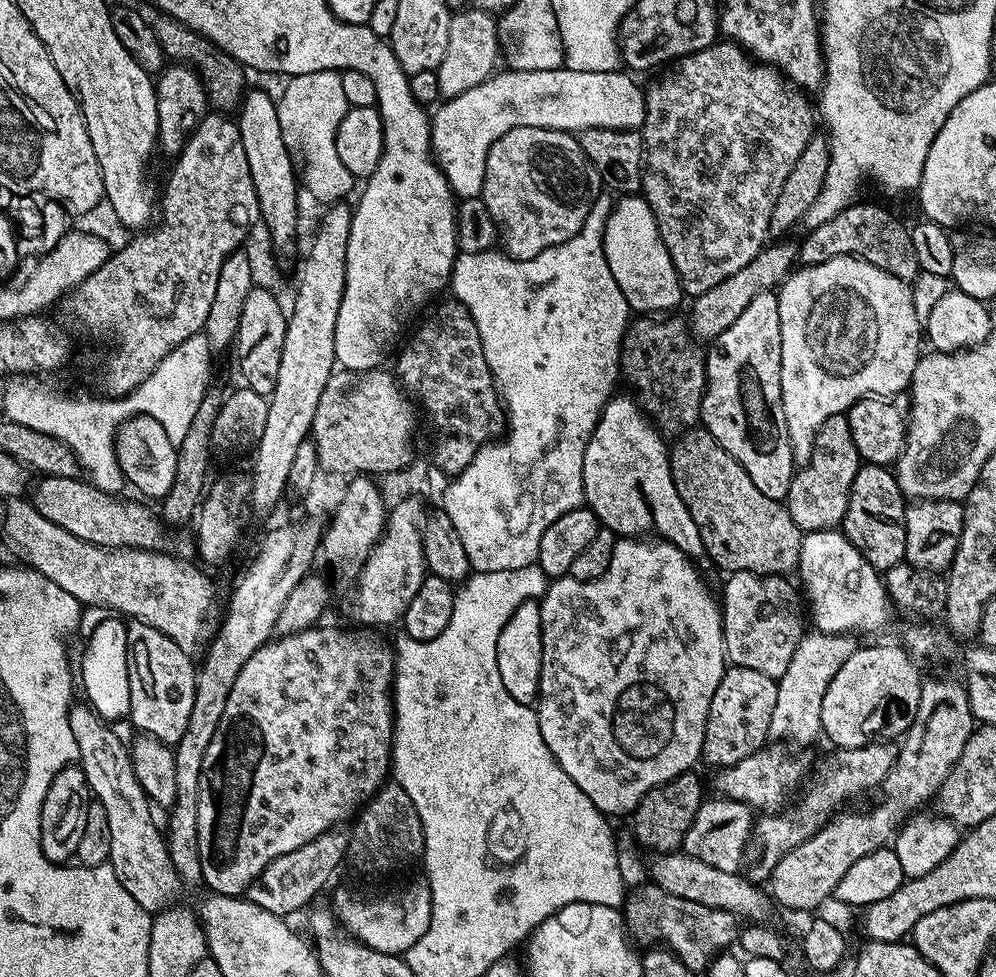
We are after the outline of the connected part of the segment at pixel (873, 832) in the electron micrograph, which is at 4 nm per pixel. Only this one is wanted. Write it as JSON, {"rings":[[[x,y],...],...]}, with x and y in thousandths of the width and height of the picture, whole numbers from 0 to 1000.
{"rings":[[[929,695],[924,702],[922,727],[913,741],[916,742],[912,745],[912,754],[903,763],[901,778],[886,803],[888,820],[872,831],[840,834],[813,859],[797,866],[777,887],[773,898],[775,917],[785,928],[799,933],[821,928],[830,917],[838,914],[839,905],[845,903],[845,895],[849,895],[861,878],[869,878],[869,874],[889,867],[899,857],[909,842],[908,831],[919,832],[923,823],[939,816],[958,780],[966,776],[966,768],[970,768],[970,759],[978,748],[978,734],[967,699],[963,695]]]}

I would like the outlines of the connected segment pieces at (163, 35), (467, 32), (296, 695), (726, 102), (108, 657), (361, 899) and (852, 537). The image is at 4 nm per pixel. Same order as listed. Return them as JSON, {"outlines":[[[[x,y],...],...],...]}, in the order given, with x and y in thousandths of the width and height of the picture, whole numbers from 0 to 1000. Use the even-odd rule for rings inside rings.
{"outlines":[[[[151,2],[142,3],[140,9],[143,14],[143,23],[147,23],[147,27],[151,27],[151,31],[155,31],[166,58],[197,71],[198,76],[201,77],[201,83],[205,85],[210,107],[217,113],[225,113],[221,111],[236,112],[247,93],[247,85],[245,86],[247,74],[241,62],[218,49],[215,43],[211,43],[203,35],[199,35],[183,23],[179,23],[179,18],[161,12]]],[[[465,9],[455,13],[452,25],[452,43],[448,43],[448,55],[438,69],[443,99],[468,96],[476,88],[495,77],[503,56],[502,34],[499,19],[490,12],[478,9]],[[495,69],[495,70],[494,70]]],[[[318,641],[318,642],[316,642],[316,643],[308,643],[308,644],[307,644],[307,645],[303,645],[303,646],[302,646],[302,647],[299,647],[299,648],[297,648],[297,649],[291,649],[291,650],[290,650],[290,651],[283,651],[283,652],[280,652],[280,653],[274,653],[274,654],[272,654],[272,655],[270,655],[270,656],[269,656],[269,658],[268,658],[268,659],[265,659],[265,660],[263,660],[263,661],[262,661],[262,662],[261,662],[261,664],[259,664],[259,665],[258,665],[258,667],[257,667],[257,668],[255,668],[255,670],[253,670],[253,672],[252,672],[252,673],[251,673],[251,678],[247,678],[247,682],[243,682],[243,686],[242,686],[242,687],[241,687],[241,689],[240,689],[240,690],[239,690],[239,694],[235,694],[235,702],[234,702],[234,703],[233,703],[233,705],[232,705],[232,706],[231,706],[231,714],[227,714],[227,727],[226,727],[226,728],[225,728],[225,730],[224,730],[224,731],[223,731],[223,739],[219,739],[219,747],[215,747],[215,755],[211,755],[211,764],[210,764],[210,766],[209,766],[209,767],[208,767],[208,768],[207,768],[207,776],[206,776],[206,777],[205,777],[205,779],[204,779],[204,780],[203,780],[203,792],[202,792],[202,793],[201,793],[201,803],[200,803],[200,805],[199,805],[199,874],[200,874],[200,875],[201,875],[201,900],[202,900],[202,902],[204,902],[204,904],[205,904],[205,905],[206,905],[206,906],[207,906],[207,905],[208,905],[208,904],[209,904],[209,910],[208,910],[208,912],[209,912],[209,913],[210,913],[210,914],[213,914],[213,915],[216,915],[216,916],[219,916],[219,917],[240,917],[240,918],[244,918],[244,917],[245,917],[245,916],[246,916],[246,914],[248,914],[248,911],[249,911],[249,908],[250,908],[250,907],[251,907],[251,903],[255,903],[255,899],[259,899],[259,895],[263,895],[263,890],[267,890],[267,886],[268,886],[268,885],[269,885],[269,884],[270,884],[270,883],[271,883],[271,882],[275,882],[275,878],[279,878],[279,877],[280,877],[280,876],[282,876],[282,875],[283,875],[283,874],[291,874],[291,870],[299,870],[299,866],[307,866],[307,862],[311,862],[311,861],[312,861],[312,860],[314,860],[314,859],[315,859],[315,858],[319,858],[319,857],[320,857],[320,856],[322,856],[322,854],[323,854],[323,853],[324,853],[324,852],[332,852],[332,851],[334,851],[334,849],[336,849],[336,847],[337,847],[337,846],[338,846],[338,845],[341,845],[341,844],[344,844],[344,843],[341,843],[341,842],[343,842],[343,841],[344,841],[344,839],[345,839],[345,838],[347,838],[347,837],[348,837],[348,835],[350,835],[350,837],[353,837],[353,836],[356,836],[356,835],[357,835],[357,834],[358,834],[358,832],[360,832],[360,830],[361,830],[361,828],[362,828],[362,826],[363,826],[363,825],[364,825],[364,824],[366,824],[366,823],[368,823],[368,821],[369,821],[369,819],[370,819],[370,817],[371,817],[371,816],[372,816],[372,815],[373,815],[373,814],[376,814],[376,813],[377,813],[377,812],[378,812],[378,811],[379,811],[379,810],[380,810],[380,808],[382,808],[382,807],[383,807],[383,806],[384,806],[384,805],[385,805],[385,803],[386,803],[386,801],[388,801],[388,799],[389,799],[389,798],[390,798],[390,797],[391,797],[391,794],[392,794],[392,787],[393,787],[393,785],[394,785],[394,748],[395,748],[395,747],[396,747],[396,693],[397,693],[397,691],[398,691],[398,677],[397,677],[397,675],[396,675],[396,663],[395,663],[395,660],[394,660],[394,659],[393,659],[393,658],[391,658],[391,659],[389,659],[389,657],[388,657],[388,656],[386,656],[386,655],[385,655],[385,653],[384,653],[384,652],[382,652],[382,651],[381,651],[381,649],[380,649],[380,648],[378,648],[378,647],[381,647],[381,646],[378,646],[378,645],[357,645],[357,646],[361,646],[361,647],[344,647],[344,645],[343,645],[343,644],[341,644],[341,643],[325,643],[325,642],[326,642],[326,641]]],[[[720,43],[701,51],[692,57],[685,57],[674,67],[675,74],[668,76],[664,82],[650,87],[647,100],[647,182],[645,200],[650,205],[657,223],[661,227],[661,235],[669,256],[679,273],[683,286],[683,294],[692,304],[704,303],[713,293],[721,293],[725,285],[733,285],[740,276],[745,276],[749,268],[753,268],[769,250],[773,238],[773,219],[777,215],[777,207],[781,207],[781,199],[785,199],[785,186],[793,174],[797,174],[797,166],[801,166],[805,154],[809,154],[809,145],[821,135],[821,119],[817,106],[810,102],[804,91],[796,88],[786,74],[774,66],[764,66],[755,60],[741,45]]],[[[106,631],[102,638],[91,644],[91,653],[82,673],[78,690],[88,714],[89,724],[107,740],[114,740],[130,734],[131,698],[129,682],[129,642],[118,631]]],[[[426,903],[410,905],[403,913],[386,913],[383,917],[360,917],[349,909],[341,909],[337,913],[335,933],[340,945],[344,949],[346,946],[350,950],[348,953],[361,965],[393,979],[402,979],[428,956],[432,948],[434,916]]],[[[864,474],[861,485],[857,485],[857,497],[853,497],[853,514],[845,544],[847,549],[882,583],[891,583],[905,576],[910,567],[910,509],[902,497],[899,482],[886,475]]]]}

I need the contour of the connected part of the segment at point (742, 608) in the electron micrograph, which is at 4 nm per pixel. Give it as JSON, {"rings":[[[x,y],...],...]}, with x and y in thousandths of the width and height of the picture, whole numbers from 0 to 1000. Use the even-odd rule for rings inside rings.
{"rings":[[[737,585],[730,591],[725,610],[725,634],[727,636],[727,670],[732,681],[741,684],[761,686],[774,696],[782,696],[801,665],[801,657],[809,646],[809,618],[805,606],[798,597],[794,598],[791,590],[763,590],[760,586]]]}

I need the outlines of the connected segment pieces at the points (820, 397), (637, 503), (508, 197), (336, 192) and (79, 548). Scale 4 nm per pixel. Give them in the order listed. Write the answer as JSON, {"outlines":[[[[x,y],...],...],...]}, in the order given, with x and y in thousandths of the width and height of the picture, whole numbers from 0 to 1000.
{"outlines":[[[[838,262],[829,268],[821,268],[810,272],[803,272],[791,282],[781,295],[781,325],[783,327],[783,341],[785,342],[785,416],[789,420],[789,440],[795,458],[795,470],[800,476],[807,475],[815,464],[817,448],[829,432],[829,428],[850,423],[857,411],[861,411],[870,405],[898,405],[907,401],[916,392],[916,384],[920,378],[920,372],[924,369],[926,357],[926,333],[919,321],[918,305],[913,288],[904,287],[898,280],[894,280],[889,274],[883,274],[867,266],[863,262]]],[[[615,404],[610,415],[604,420],[600,432],[594,441],[592,452],[588,456],[588,465],[584,473],[584,493],[586,494],[586,516],[593,520],[594,525],[602,532],[603,537],[611,540],[622,551],[643,551],[646,545],[660,545],[664,554],[673,556],[685,563],[696,574],[707,573],[709,566],[701,538],[685,510],[681,508],[677,491],[674,489],[674,473],[672,455],[667,455],[668,447],[652,429],[638,408],[631,405]]],[[[524,129],[504,137],[504,141],[492,149],[484,204],[502,234],[505,257],[517,266],[536,264],[552,252],[560,252],[576,244],[576,240],[584,235],[584,227],[588,227],[588,219],[592,219],[594,209],[603,195],[604,185],[600,174],[592,162],[588,162],[585,149],[575,136]]],[[[311,73],[292,77],[278,101],[279,125],[282,126],[283,141],[291,156],[301,162],[301,182],[312,201],[322,210],[340,208],[357,188],[357,181],[351,178],[339,159],[338,131],[348,117],[351,107],[344,95],[341,74]]],[[[8,510],[4,516],[4,540],[2,548],[12,558],[12,564],[20,569],[27,580],[33,581],[38,588],[50,592],[54,600],[62,600],[66,608],[74,608],[74,612],[81,620],[95,620],[105,624],[111,624],[124,633],[142,635],[147,641],[155,641],[155,645],[163,645],[183,665],[191,669],[202,666],[206,658],[205,646],[209,643],[209,629],[213,626],[213,598],[209,590],[204,585],[204,580],[196,581],[192,572],[182,571],[173,567],[168,569],[164,563],[152,563],[141,561],[103,561],[100,558],[92,558],[90,555],[76,551],[74,547],[47,533],[33,518],[28,510]]]]}

